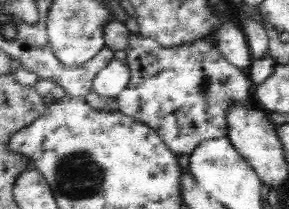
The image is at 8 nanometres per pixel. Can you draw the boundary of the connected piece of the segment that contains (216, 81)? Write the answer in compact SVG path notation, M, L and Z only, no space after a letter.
M129 32L128 47L124 49L123 58L129 65L130 77L128 85L116 97L119 111L151 127L177 157L183 153L190 155L202 142L226 136L227 117L232 107L254 105L250 95L252 80L248 78L248 73L226 60L216 49L216 42L212 42L212 38L198 38L188 45L162 47L148 36Z

